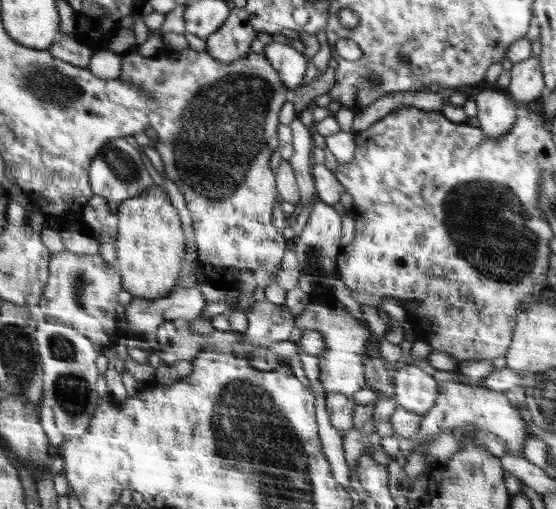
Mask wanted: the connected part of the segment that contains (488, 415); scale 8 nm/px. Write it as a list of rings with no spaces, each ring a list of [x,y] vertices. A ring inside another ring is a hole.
[[[444,382],[440,387],[441,394],[437,395],[436,405],[423,415],[422,423],[420,424],[417,433],[417,444],[415,445],[418,450],[414,450],[414,455],[408,456],[406,461],[406,473],[408,475],[416,475],[416,478],[424,473],[429,473],[426,459],[422,455],[420,443],[425,443],[427,439],[440,435],[447,431],[447,429],[454,429],[454,427],[462,427],[462,425],[475,425],[477,429],[484,429],[494,433],[506,447],[508,454],[512,456],[520,456],[522,447],[524,447],[525,429],[527,423],[522,418],[522,411],[510,404],[504,392],[492,391],[486,387],[471,387],[468,384],[453,384],[452,382]]]

